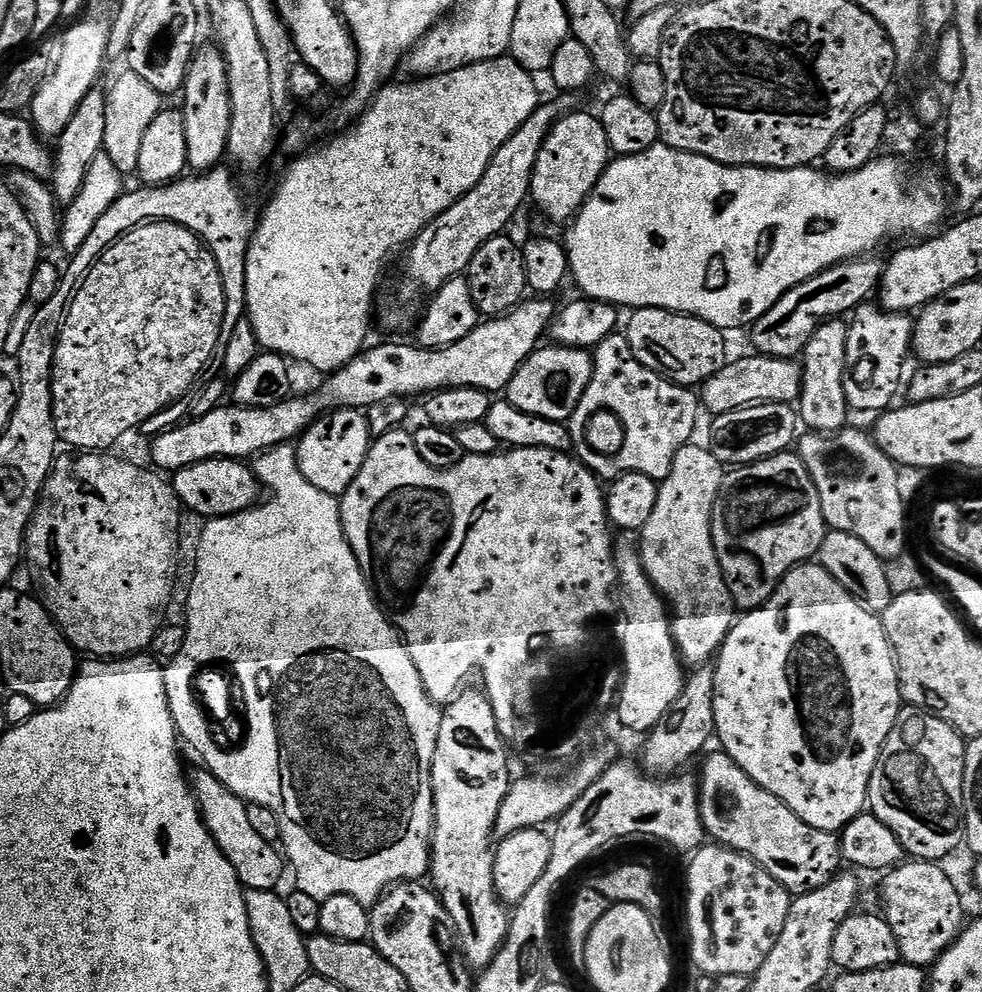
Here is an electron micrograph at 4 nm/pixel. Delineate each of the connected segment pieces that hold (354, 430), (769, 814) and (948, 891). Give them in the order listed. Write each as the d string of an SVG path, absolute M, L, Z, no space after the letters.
M337 408L321 415L312 421L295 445L296 457L302 474L306 474L306 482L331 496L343 496L350 482L358 478L358 470L362 470L362 462L366 462L372 441L367 415L361 409Z
M716 750L698 772L698 783L705 833L715 843L757 860L789 892L818 890L841 871L841 837L802 822L774 794L753 782L727 752Z
M912 858L882 876L884 885L880 888L880 896L888 907L886 919L890 930L894 930L894 938L898 938L900 959L922 969L935 964L966 927L964 900L955 882L940 867L930 860Z

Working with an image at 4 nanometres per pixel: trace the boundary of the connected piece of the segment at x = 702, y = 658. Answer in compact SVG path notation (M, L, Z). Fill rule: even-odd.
M690 442L678 450L674 466L670 466L670 474L659 481L660 493L654 514L650 514L650 522L646 522L638 536L640 563L644 566L648 581L664 597L670 609L672 636L676 640L676 647L680 649L683 663L688 666L707 665L719 653L738 616L736 602L730 594L730 586L726 586L726 578L722 574L722 566L712 541L712 507L724 485L725 475L725 465L721 464L711 448L699 448L696 442Z

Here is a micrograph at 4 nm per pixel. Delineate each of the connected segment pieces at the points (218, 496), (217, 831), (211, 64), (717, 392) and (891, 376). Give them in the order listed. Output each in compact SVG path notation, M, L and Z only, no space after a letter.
M203 460L186 466L175 473L176 496L187 511L197 512L205 518L233 516L253 507L261 499L262 485L247 463L238 460Z
M199 770L192 772L190 783L196 796L196 804L204 815L204 824L222 854L234 866L245 889L254 891L273 891L279 889L280 879L286 872L286 860L281 849L275 843L266 841L253 829L247 813L248 804L238 794L234 794L213 772Z
M201 47L193 56L184 78L183 96L188 168L196 174L210 172L225 159L230 132L230 82L224 53L219 47Z
M759 354L744 356L741 360L729 359L718 374L704 381L698 396L702 408L709 417L730 414L734 410L749 408L752 404L790 404L795 405L802 390L803 367L796 360L770 358Z
M865 302L851 313L846 342L844 385L849 409L880 414L893 407L896 391L901 391L904 363L910 360L914 320L911 315L885 312L872 302Z

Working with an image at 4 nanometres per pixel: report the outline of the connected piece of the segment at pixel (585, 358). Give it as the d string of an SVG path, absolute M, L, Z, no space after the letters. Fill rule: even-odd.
M537 347L526 358L526 362L518 366L514 378L510 378L508 383L506 399L526 414L567 422L571 420L578 402L582 402L586 386L590 386L593 353L582 348L544 347Z

